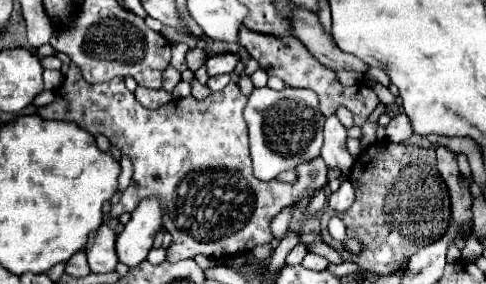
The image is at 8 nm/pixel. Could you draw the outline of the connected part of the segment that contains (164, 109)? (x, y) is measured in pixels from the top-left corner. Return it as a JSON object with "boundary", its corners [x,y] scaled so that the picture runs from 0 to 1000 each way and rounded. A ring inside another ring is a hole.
{"boundary":[[[148,218],[128,303],[111,324],[111,359],[74,380],[74,401],[95,423],[156,430],[193,479],[214,472],[239,521],[247,521],[255,549],[272,563],[276,585],[272,641],[251,676],[247,711],[230,725],[226,761],[243,768],[255,746],[272,746],[305,690],[329,697],[329,725],[337,739],[333,789],[354,824],[354,866],[346,873],[342,915],[366,923],[379,908],[399,908],[407,894],[436,901],[436,908],[506,894],[523,866],[556,852],[560,768],[584,725],[613,711],[634,669],[630,648],[593,648],[576,634],[539,641],[523,627],[514,592],[514,542],[510,542],[510,451],[498,408],[498,380],[506,352],[510,345],[494,324],[490,296],[473,289],[461,317],[432,331],[416,359],[403,352],[399,338],[387,338],[374,352],[354,352],[329,373],[325,387],[305,387],[288,373],[288,359],[259,310],[251,275],[230,275],[226,289],[210,289],[210,296],[181,296],[169,275],[169,254]]]}

